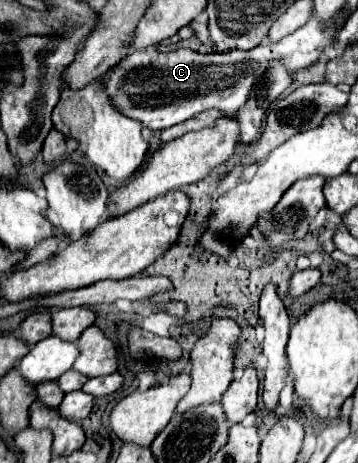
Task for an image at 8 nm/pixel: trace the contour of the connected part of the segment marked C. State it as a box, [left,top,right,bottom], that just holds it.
[101,16,331,130]

